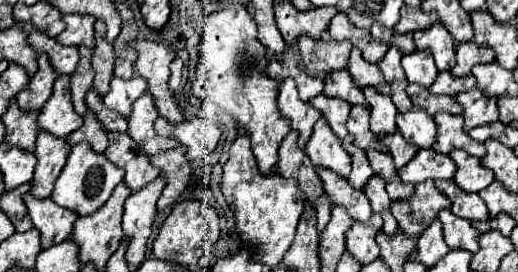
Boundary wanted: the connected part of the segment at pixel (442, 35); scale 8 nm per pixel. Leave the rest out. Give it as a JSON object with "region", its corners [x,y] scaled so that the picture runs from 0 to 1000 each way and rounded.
{"region":[[[842,77],[830,107],[799,121],[799,151],[803,151],[803,180],[834,188],[846,261],[869,261],[880,239],[876,143],[849,77]]]}

